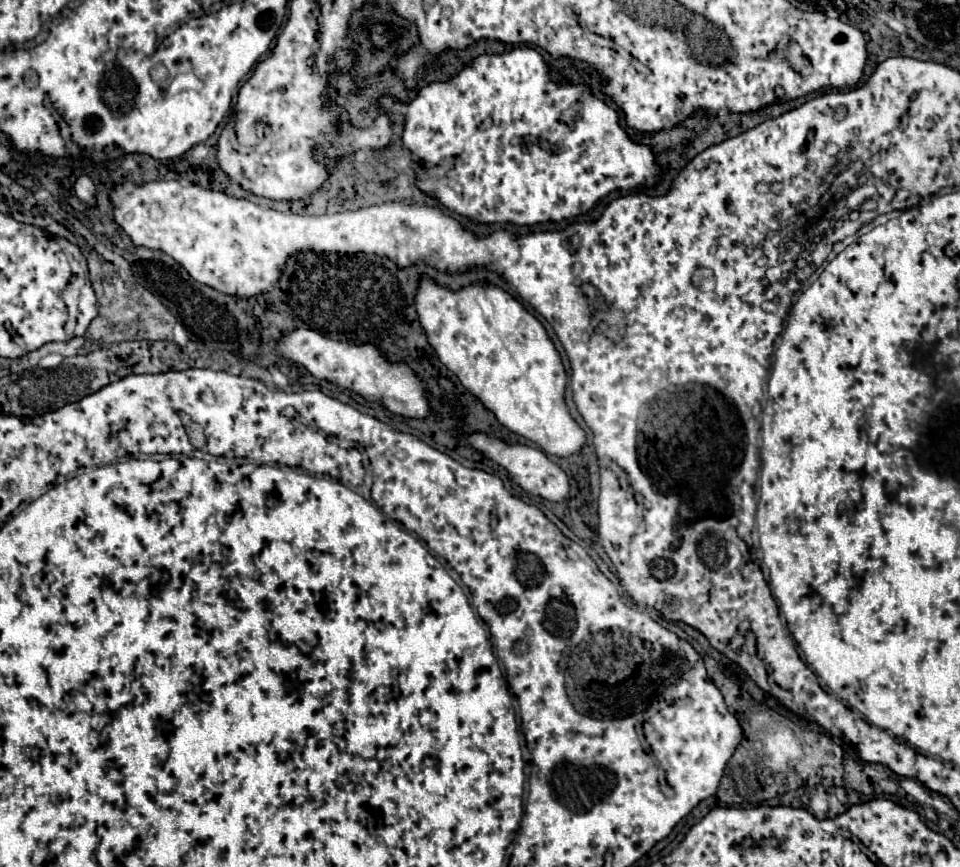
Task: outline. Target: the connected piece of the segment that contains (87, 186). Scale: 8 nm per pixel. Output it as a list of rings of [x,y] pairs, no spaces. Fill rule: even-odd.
[[[81,176],[81,178],[75,182],[75,192],[77,192],[77,198],[79,198],[83,204],[95,206],[97,198],[95,198],[95,186],[93,186],[91,178]]]

